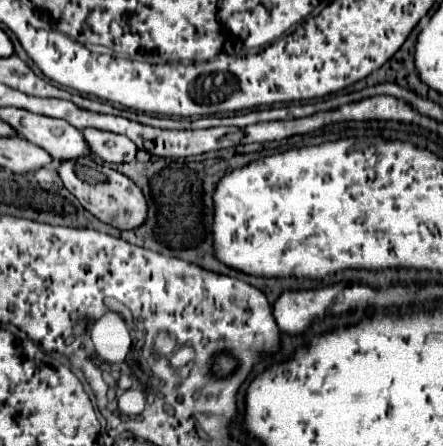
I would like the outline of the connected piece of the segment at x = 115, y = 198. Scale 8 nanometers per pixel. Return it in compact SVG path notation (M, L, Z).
M75 158L75 162L57 162L57 174L65 188L81 202L85 210L97 216L101 222L121 230L137 228L145 222L147 202L141 190L123 174L97 164L93 158Z

